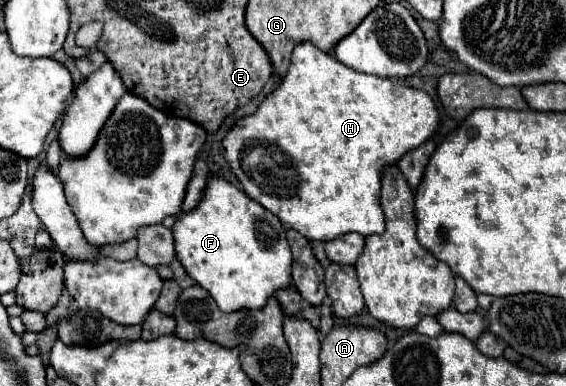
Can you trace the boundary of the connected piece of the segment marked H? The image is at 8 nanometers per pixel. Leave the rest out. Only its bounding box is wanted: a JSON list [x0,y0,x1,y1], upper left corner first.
[222,43,438,241]

